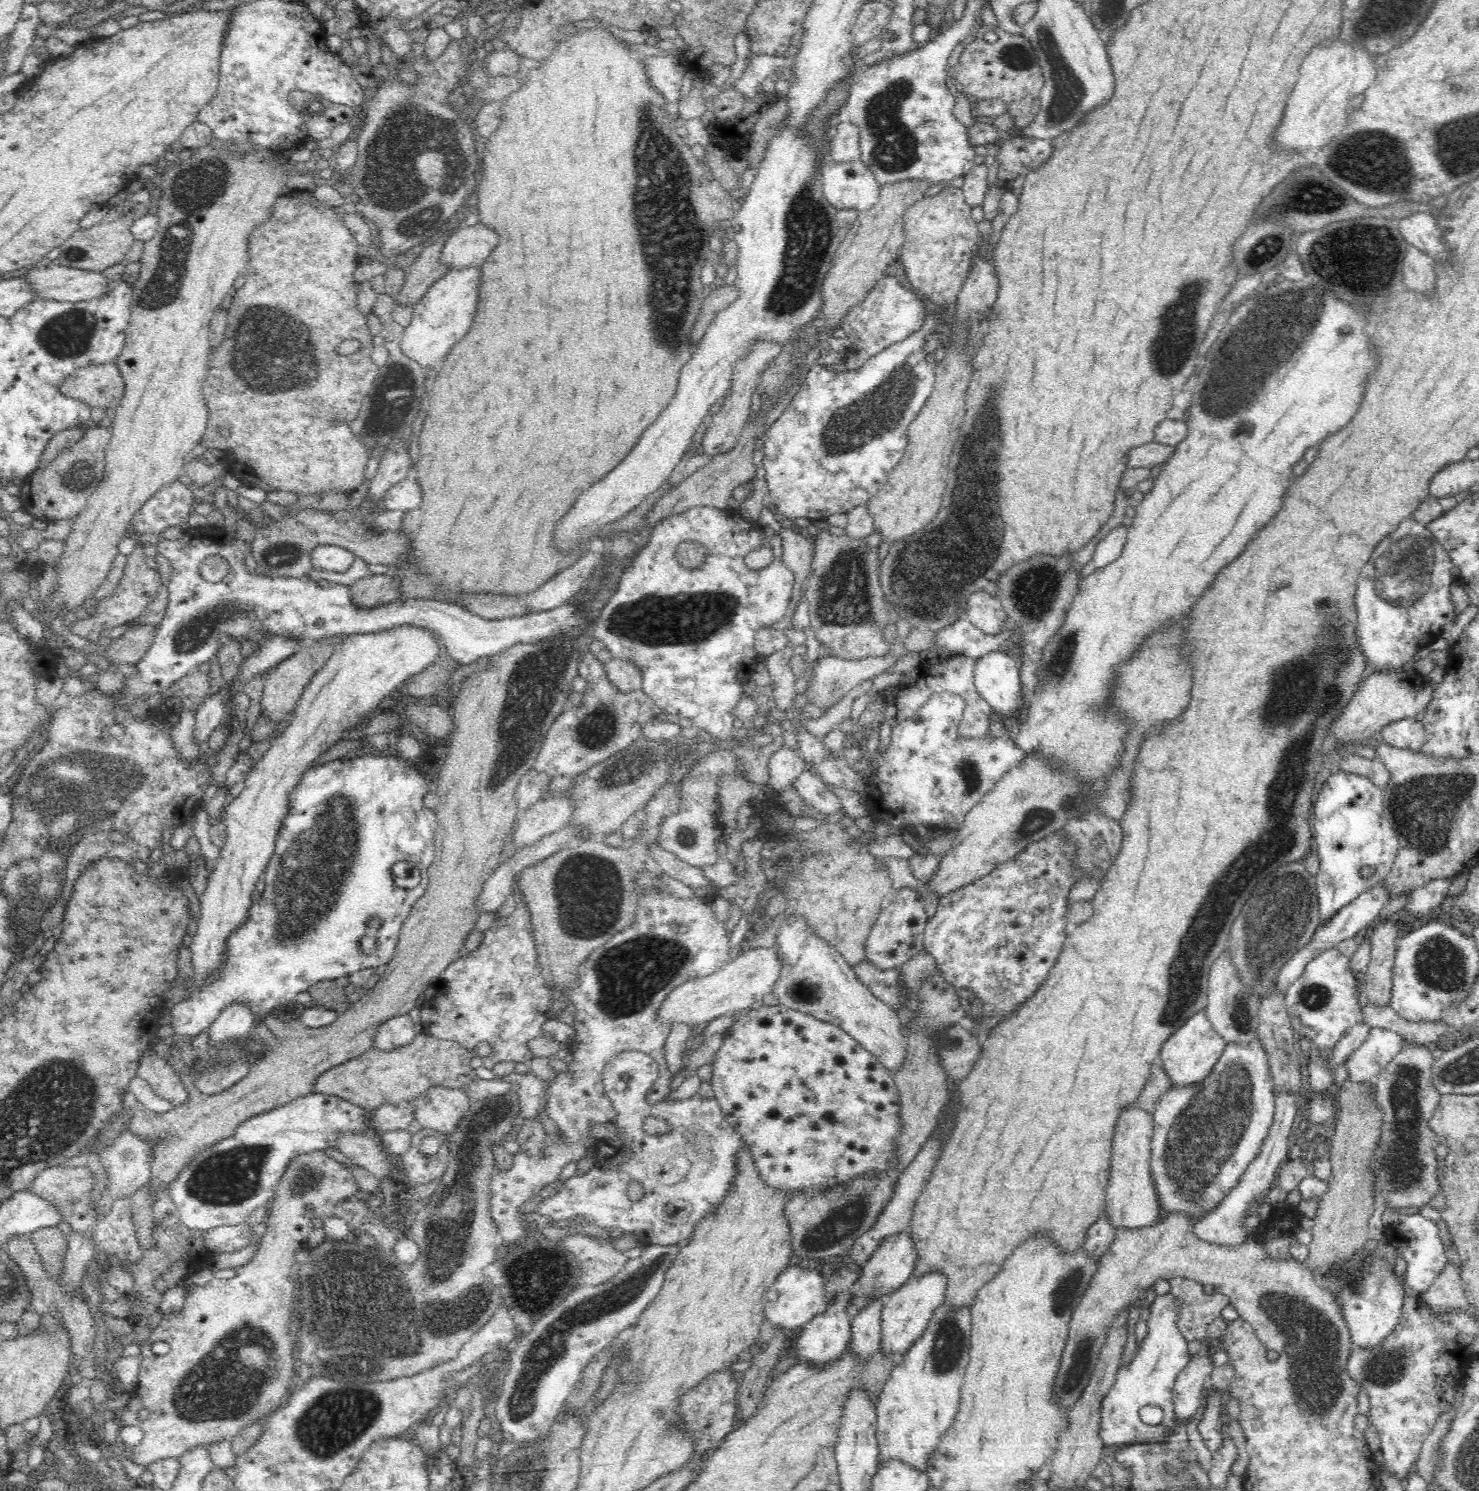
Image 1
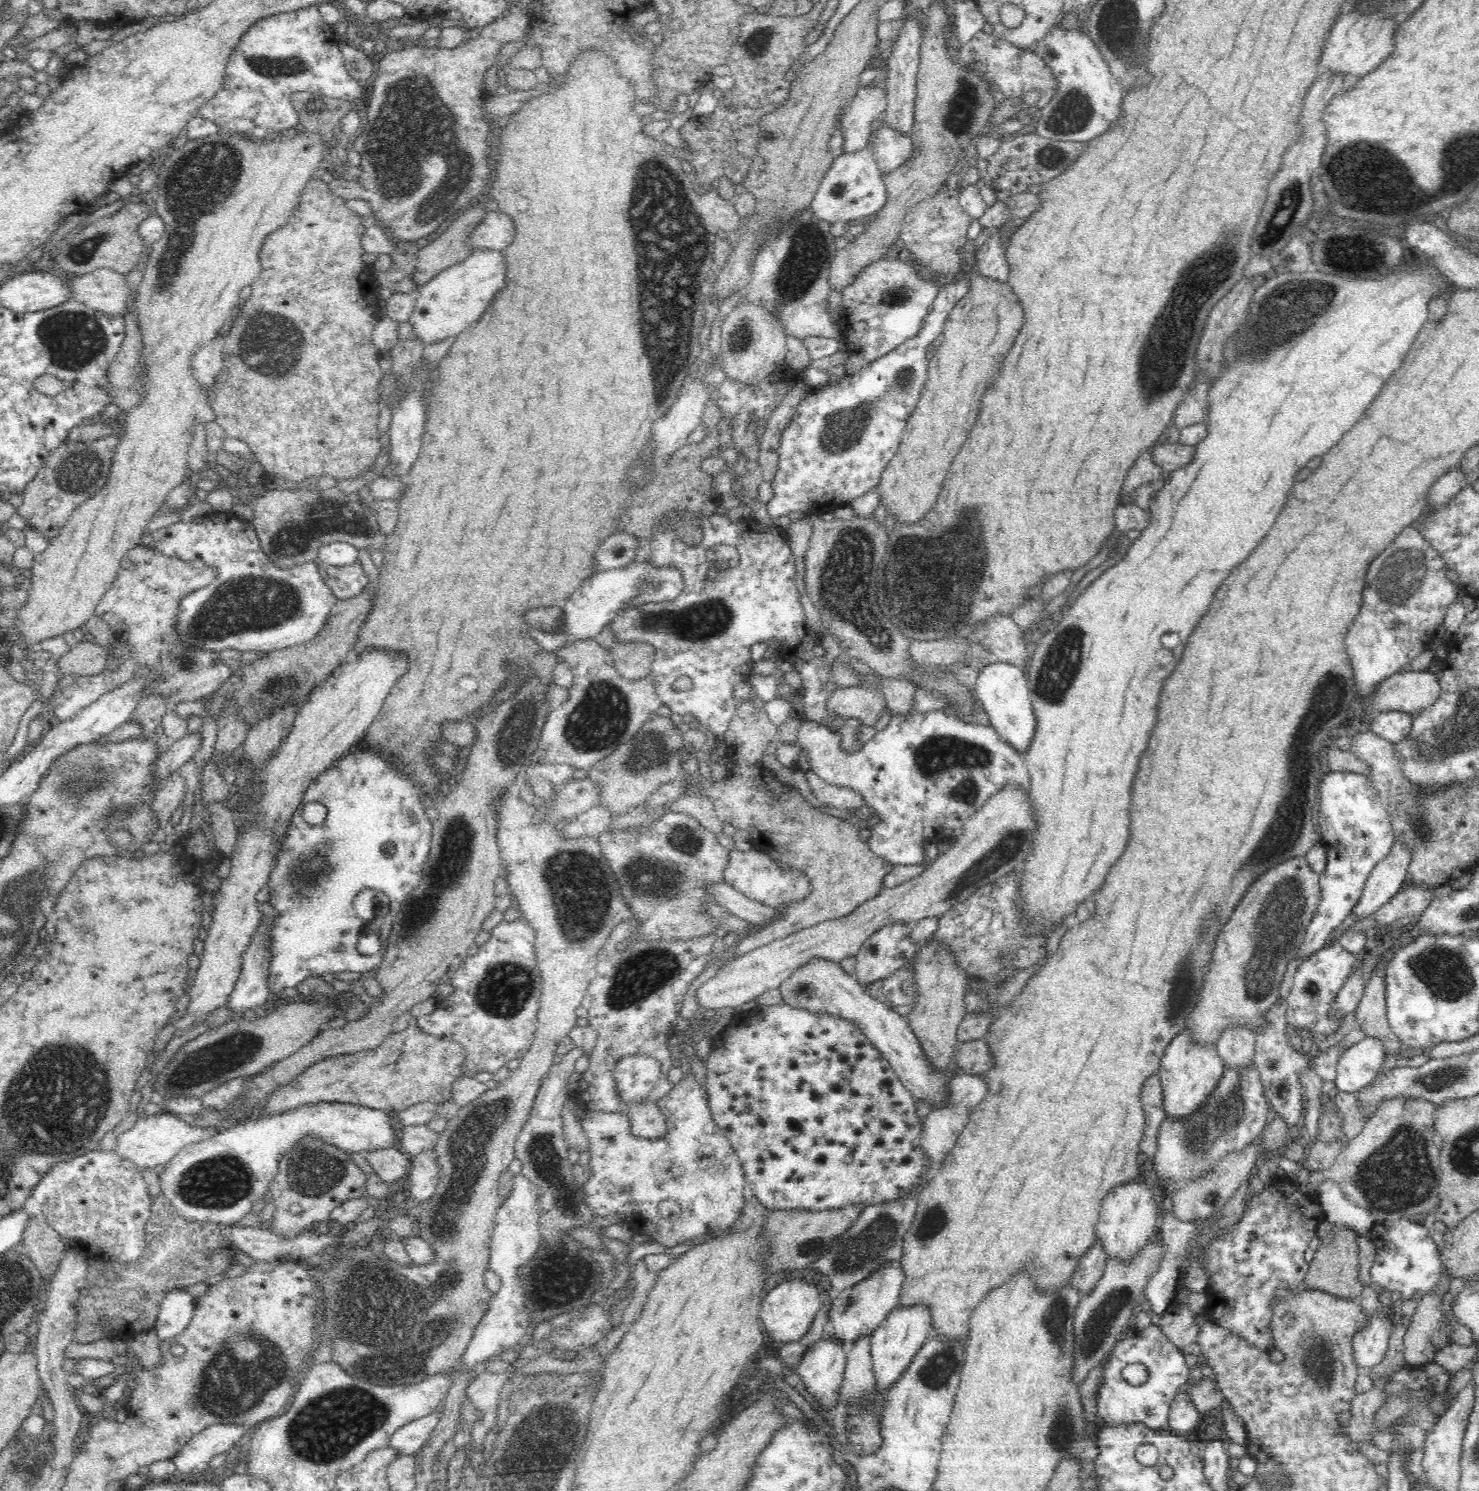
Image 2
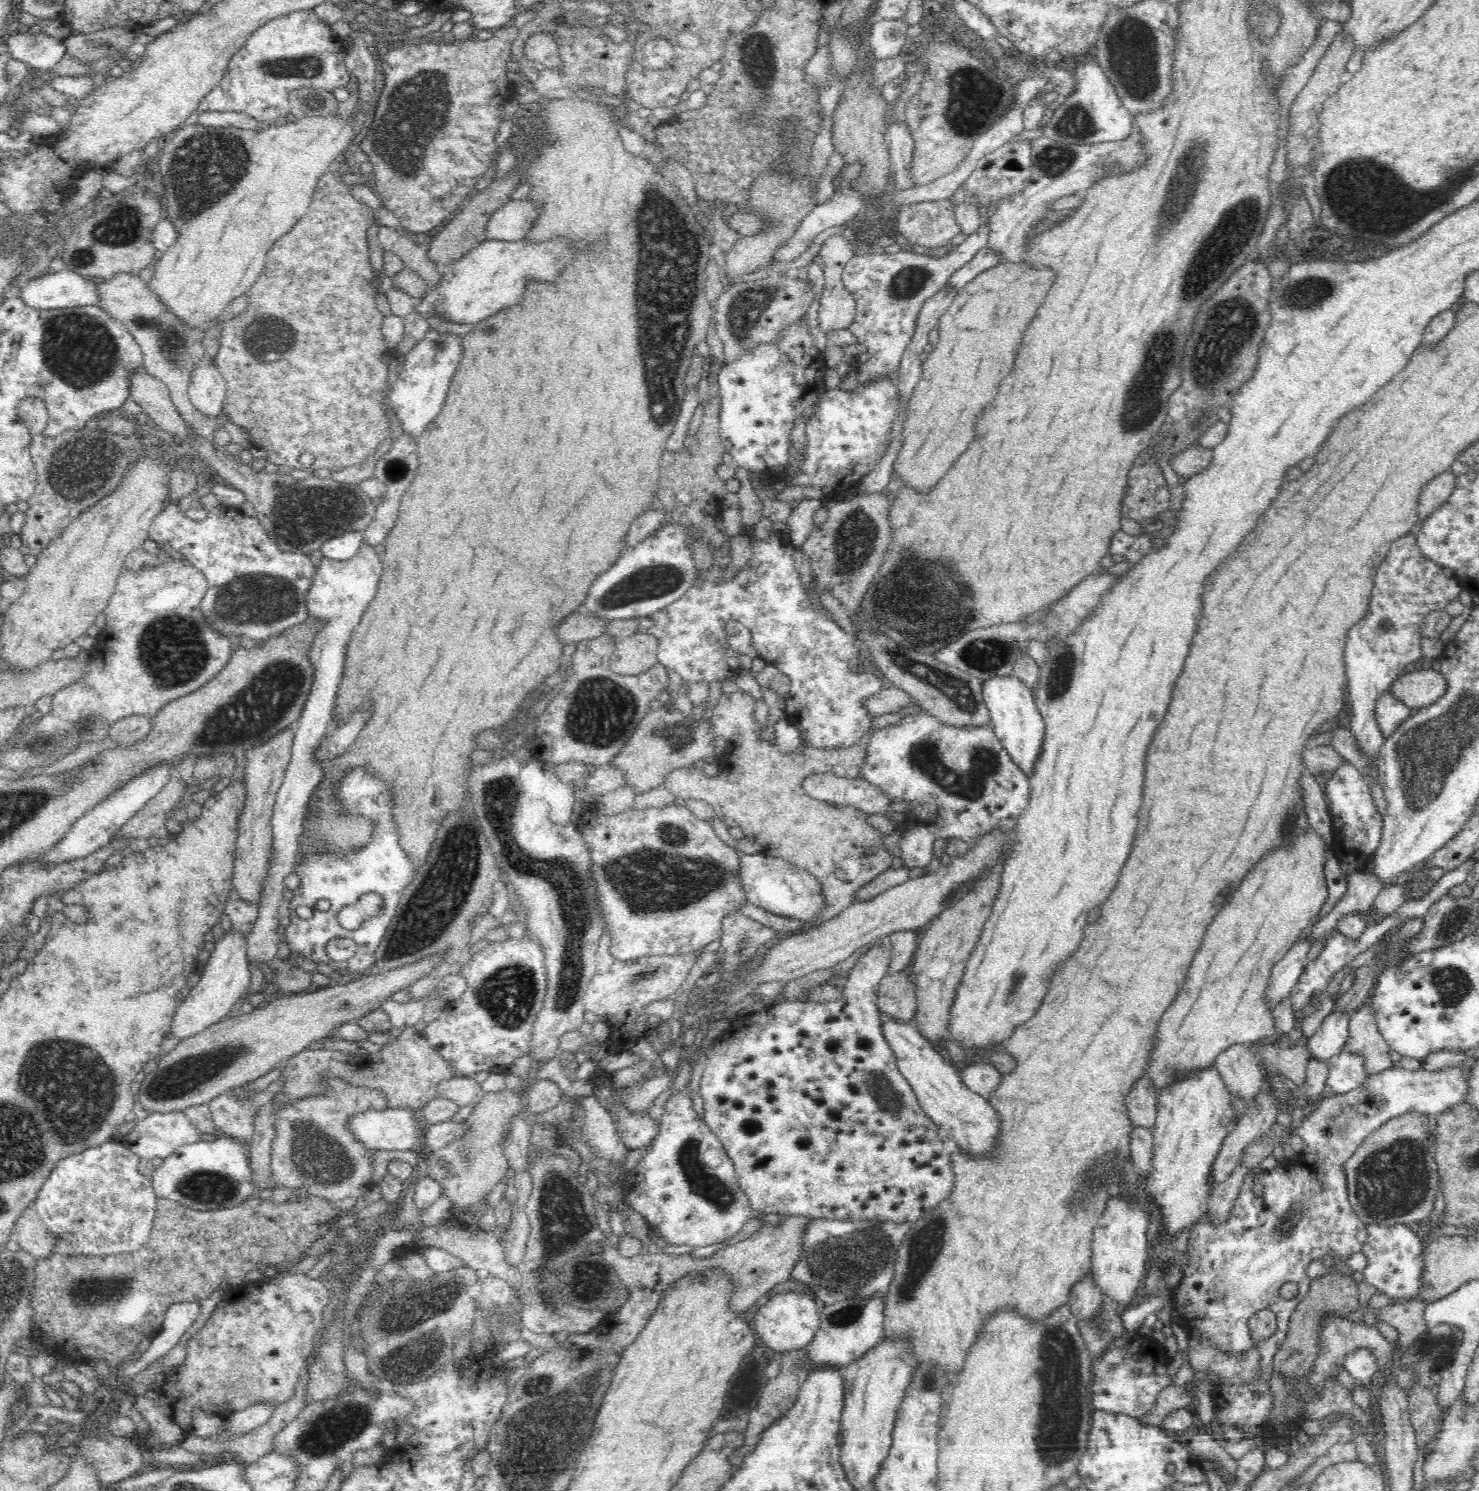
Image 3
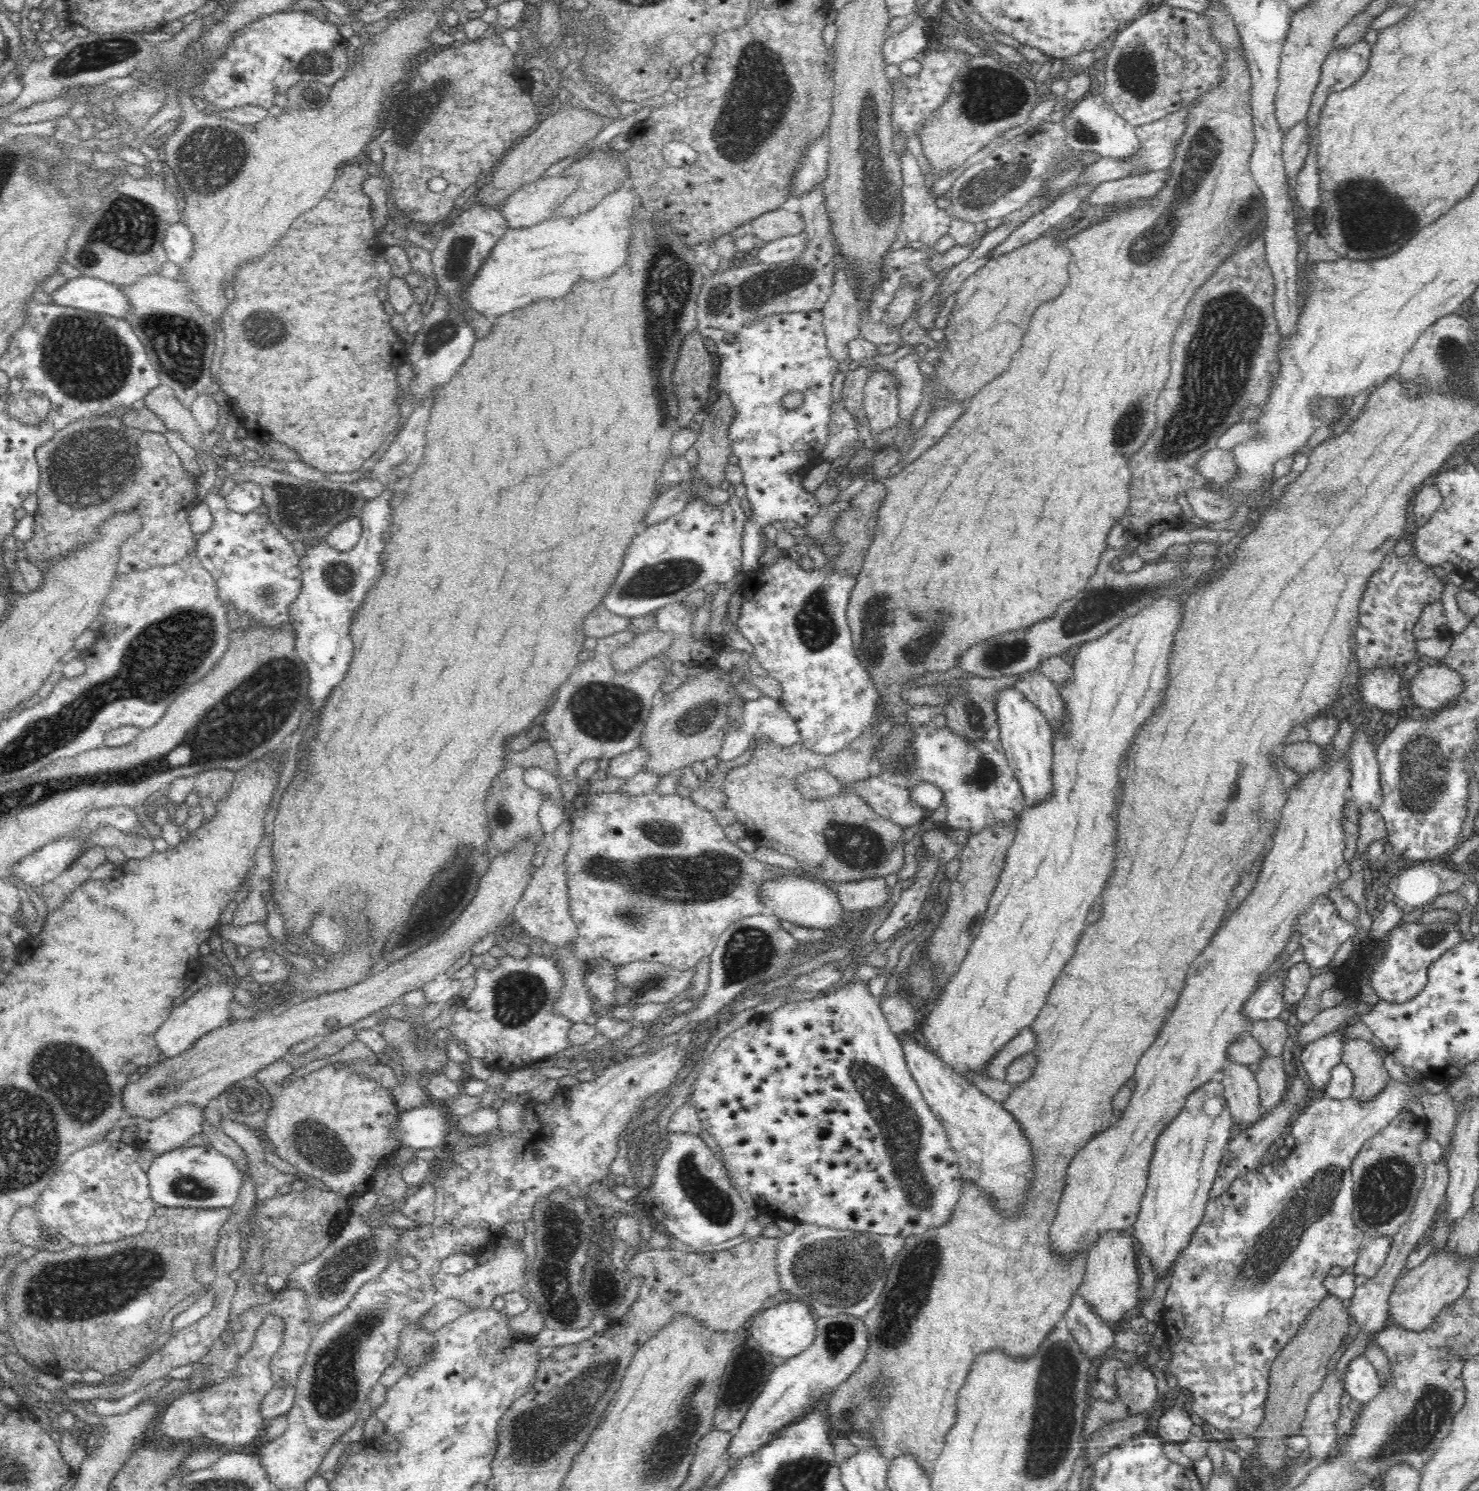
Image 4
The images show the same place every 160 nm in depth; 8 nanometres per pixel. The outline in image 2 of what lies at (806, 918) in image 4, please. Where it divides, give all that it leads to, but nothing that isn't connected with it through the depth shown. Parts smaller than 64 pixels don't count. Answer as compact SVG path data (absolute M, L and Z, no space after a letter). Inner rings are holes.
M753 848L748 852L739 852L737 849L730 851L730 862L726 866L724 877L724 882L733 886L738 892L772 909L787 909L794 902L808 898L811 889L806 874L792 867L778 865L766 853Z

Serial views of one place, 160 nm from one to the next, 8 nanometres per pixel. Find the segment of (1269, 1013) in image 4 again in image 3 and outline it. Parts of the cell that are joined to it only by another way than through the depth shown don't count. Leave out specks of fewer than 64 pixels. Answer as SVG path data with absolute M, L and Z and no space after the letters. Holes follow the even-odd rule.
M1310 935L1302 937L1293 944L1286 956L1275 964L1266 992L1266 1003L1270 1010L1278 1003L1290 1000L1291 992L1307 966L1310 948Z

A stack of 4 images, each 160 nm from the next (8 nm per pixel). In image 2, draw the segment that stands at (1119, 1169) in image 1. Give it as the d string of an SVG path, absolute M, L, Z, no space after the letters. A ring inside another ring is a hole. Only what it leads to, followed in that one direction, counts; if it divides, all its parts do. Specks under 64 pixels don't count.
M1138 1178L1118 1185L1104 1197L1096 1226L1096 1237L1100 1239L1107 1257L1131 1261L1141 1248L1157 1236L1158 1207L1154 1201L1154 1193L1148 1188L1149 1185Z

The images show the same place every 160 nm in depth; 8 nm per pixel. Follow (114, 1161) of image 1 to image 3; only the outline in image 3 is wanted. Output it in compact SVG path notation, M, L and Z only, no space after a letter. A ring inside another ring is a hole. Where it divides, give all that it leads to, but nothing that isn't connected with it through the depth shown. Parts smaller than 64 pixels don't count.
M150 1112L120 1142L141 1159L157 1163L174 1154L178 1147L200 1142L200 1135L184 1112Z

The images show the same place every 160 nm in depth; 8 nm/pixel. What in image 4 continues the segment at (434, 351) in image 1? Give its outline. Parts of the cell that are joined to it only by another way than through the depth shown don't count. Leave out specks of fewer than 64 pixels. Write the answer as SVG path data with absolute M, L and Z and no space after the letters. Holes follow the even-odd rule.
M630 186L620 188L618 192L606 196L594 210L588 214L580 214L576 218L560 218L548 220L532 228L510 228L489 252L476 276L469 282L463 292L463 302L478 313L483 319L493 319L509 313L516 308L524 308L538 298L558 298L564 296L572 284L580 278L598 280L610 276L618 266L628 260L628 240L632 236L632 216L636 206L636 194Z

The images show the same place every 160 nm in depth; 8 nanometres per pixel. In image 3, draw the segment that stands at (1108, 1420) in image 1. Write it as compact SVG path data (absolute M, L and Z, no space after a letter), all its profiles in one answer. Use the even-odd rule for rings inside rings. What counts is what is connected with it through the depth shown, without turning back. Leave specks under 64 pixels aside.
M1139 1335L1122 1348L1112 1346L1101 1358L1095 1360L1092 1366L1092 1408L1134 1418L1148 1416L1156 1406L1156 1398L1161 1391L1174 1384L1168 1374L1170 1363L1171 1358L1165 1354L1163 1344L1158 1344L1150 1337ZM1137 1373L1140 1373L1140 1376L1137 1376Z

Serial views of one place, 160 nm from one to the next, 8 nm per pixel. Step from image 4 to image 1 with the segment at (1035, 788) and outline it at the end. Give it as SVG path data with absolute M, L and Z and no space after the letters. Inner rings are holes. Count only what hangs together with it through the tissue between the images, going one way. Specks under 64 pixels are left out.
M992 651L977 659L973 674L973 681L976 690L980 693L980 696L990 704L991 709L994 712L1002 715L1002 721L1008 725L1009 736L1015 739L1018 736L1021 724L1024 722L1024 715L1021 715L1024 710L1023 690L1020 682L1021 670L1013 656L1009 656L1004 651Z

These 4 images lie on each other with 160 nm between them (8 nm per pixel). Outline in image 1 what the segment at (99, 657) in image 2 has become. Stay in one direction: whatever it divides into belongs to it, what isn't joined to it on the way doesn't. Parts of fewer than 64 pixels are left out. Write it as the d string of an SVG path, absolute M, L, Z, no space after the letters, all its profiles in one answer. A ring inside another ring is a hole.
M138 625L130 631L123 632L118 639L112 640L106 648L109 662L117 664L138 664L141 658L150 650L156 639L156 625Z

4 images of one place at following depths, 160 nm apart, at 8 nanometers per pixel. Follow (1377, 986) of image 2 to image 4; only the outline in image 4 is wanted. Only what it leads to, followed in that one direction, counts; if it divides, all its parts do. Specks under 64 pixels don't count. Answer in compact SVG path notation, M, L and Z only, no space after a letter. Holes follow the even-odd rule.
M1351 1038L1343 1044L1342 1061L1354 1073L1352 1097L1358 1101L1374 1098L1386 1086L1390 1075L1384 1067L1384 1057L1370 1042Z

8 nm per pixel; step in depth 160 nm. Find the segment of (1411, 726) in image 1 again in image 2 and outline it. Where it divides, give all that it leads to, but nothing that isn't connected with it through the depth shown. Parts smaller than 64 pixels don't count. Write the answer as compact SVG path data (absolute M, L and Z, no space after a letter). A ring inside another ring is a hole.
M1388 710L1388 712L1380 712L1370 723L1371 730L1379 737L1396 745L1400 740L1406 738L1406 734L1410 734L1412 716L1401 710Z

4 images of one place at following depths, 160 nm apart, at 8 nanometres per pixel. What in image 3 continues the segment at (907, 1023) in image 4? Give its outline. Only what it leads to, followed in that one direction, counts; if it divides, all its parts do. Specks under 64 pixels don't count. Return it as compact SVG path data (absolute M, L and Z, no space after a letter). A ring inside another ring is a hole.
M904 972L888 974L880 983L877 1003L882 1013L900 1021L914 1021L917 1011L913 977Z

